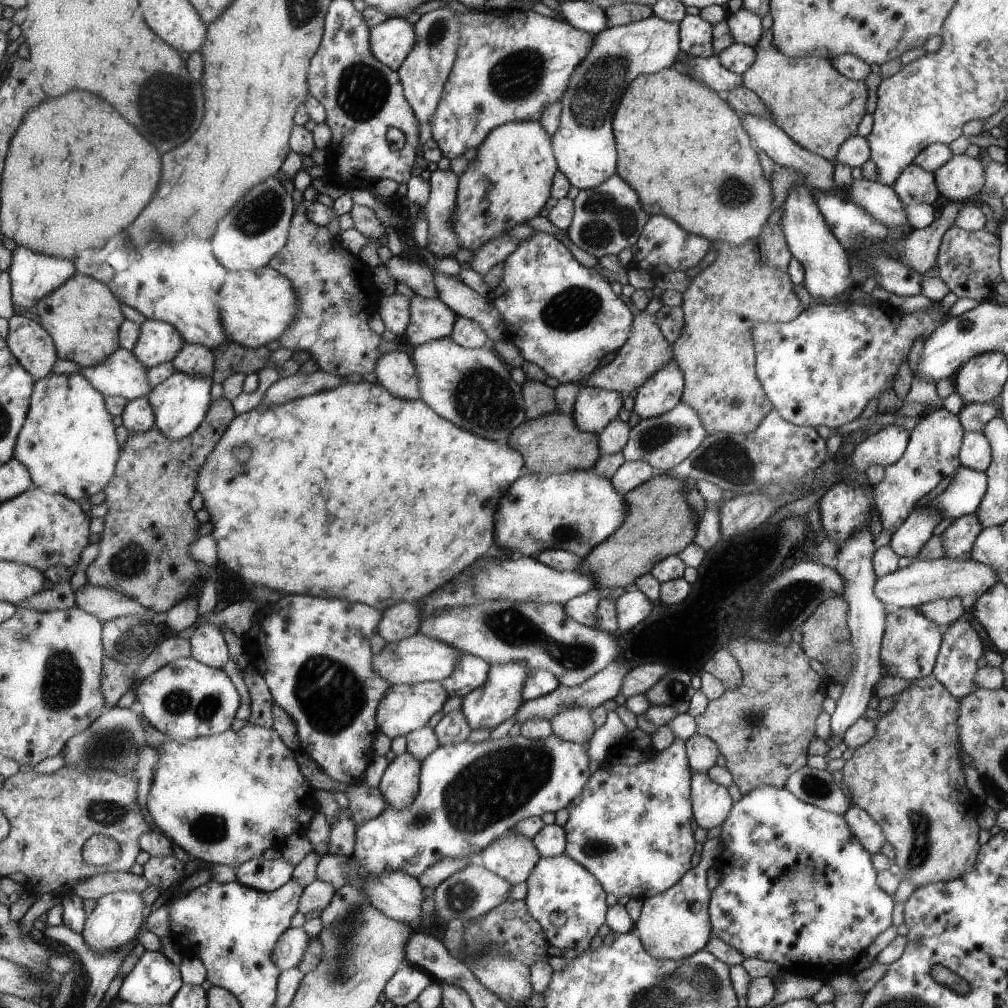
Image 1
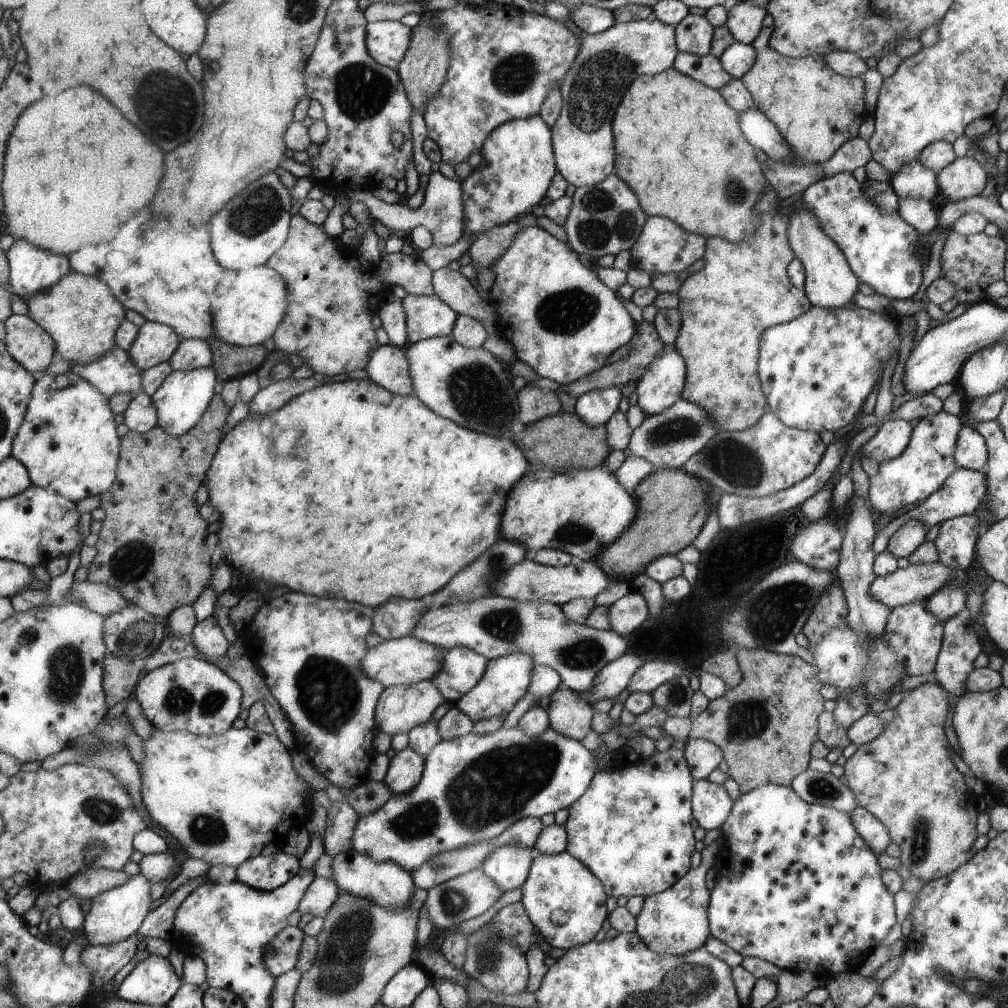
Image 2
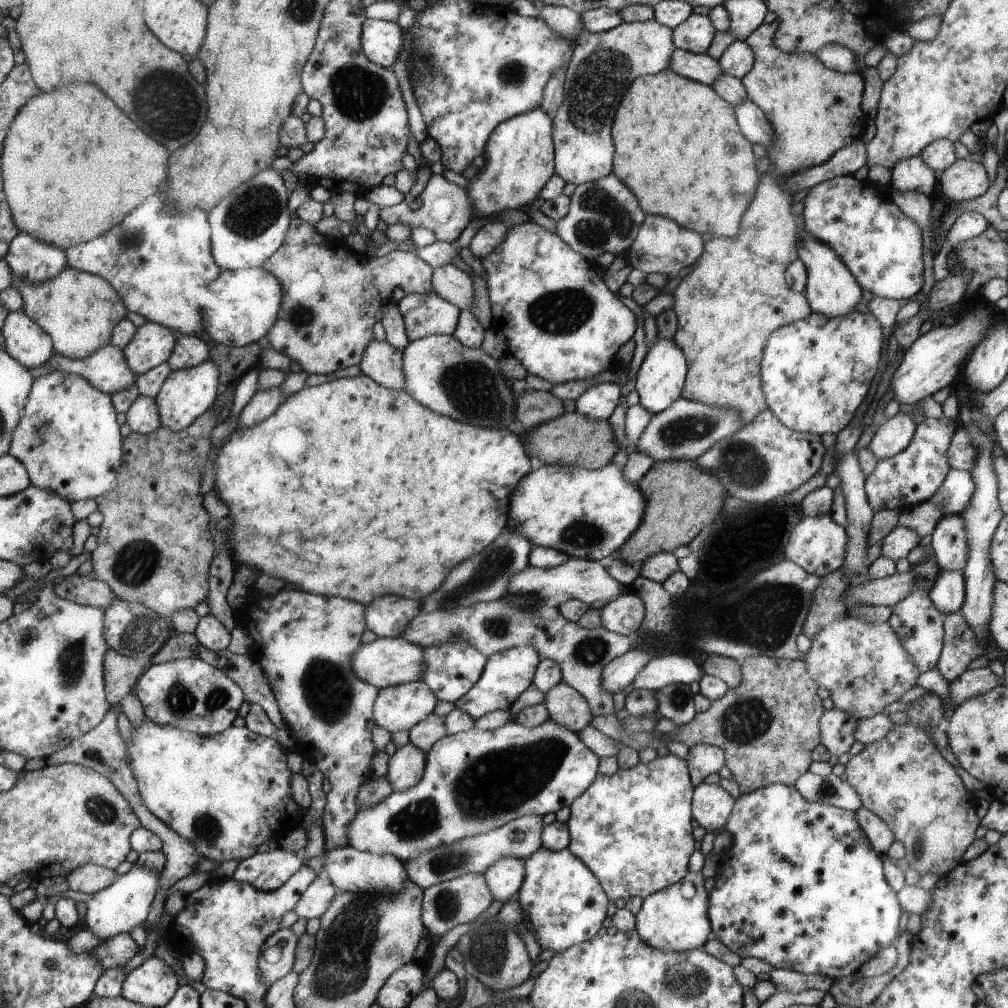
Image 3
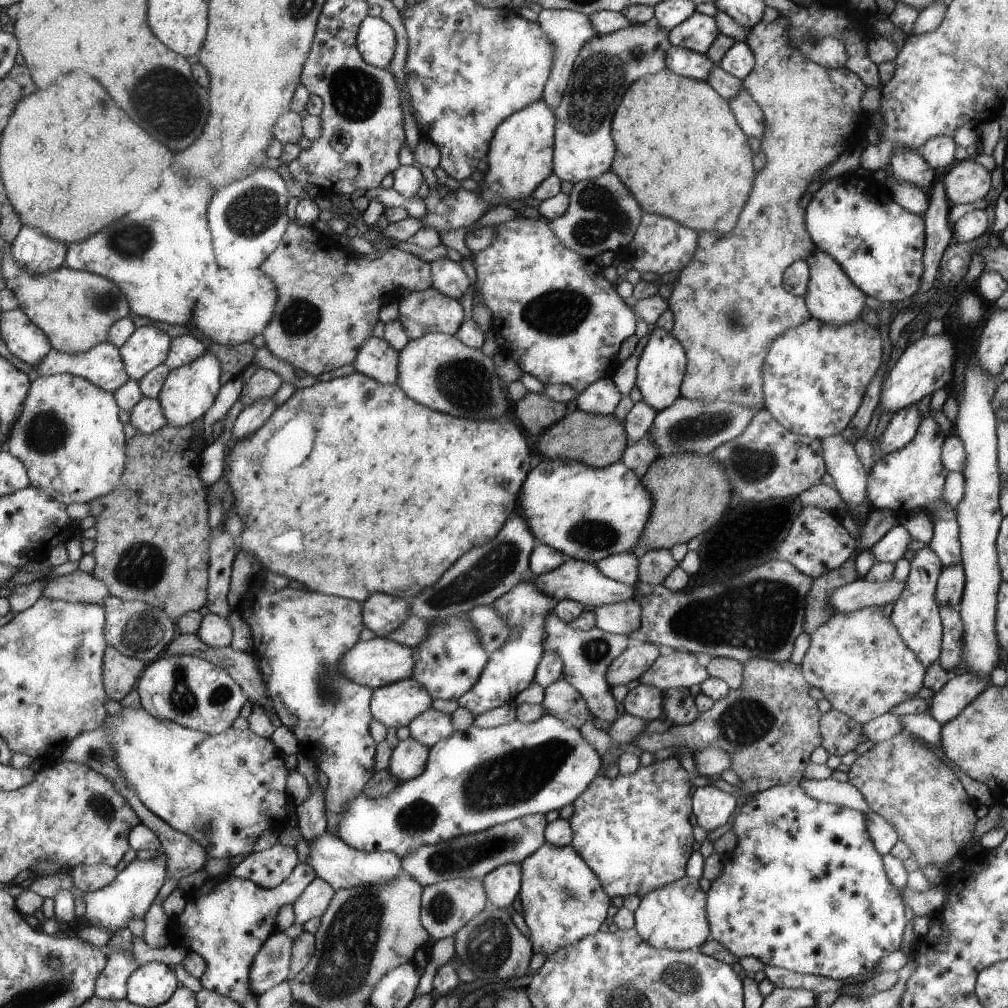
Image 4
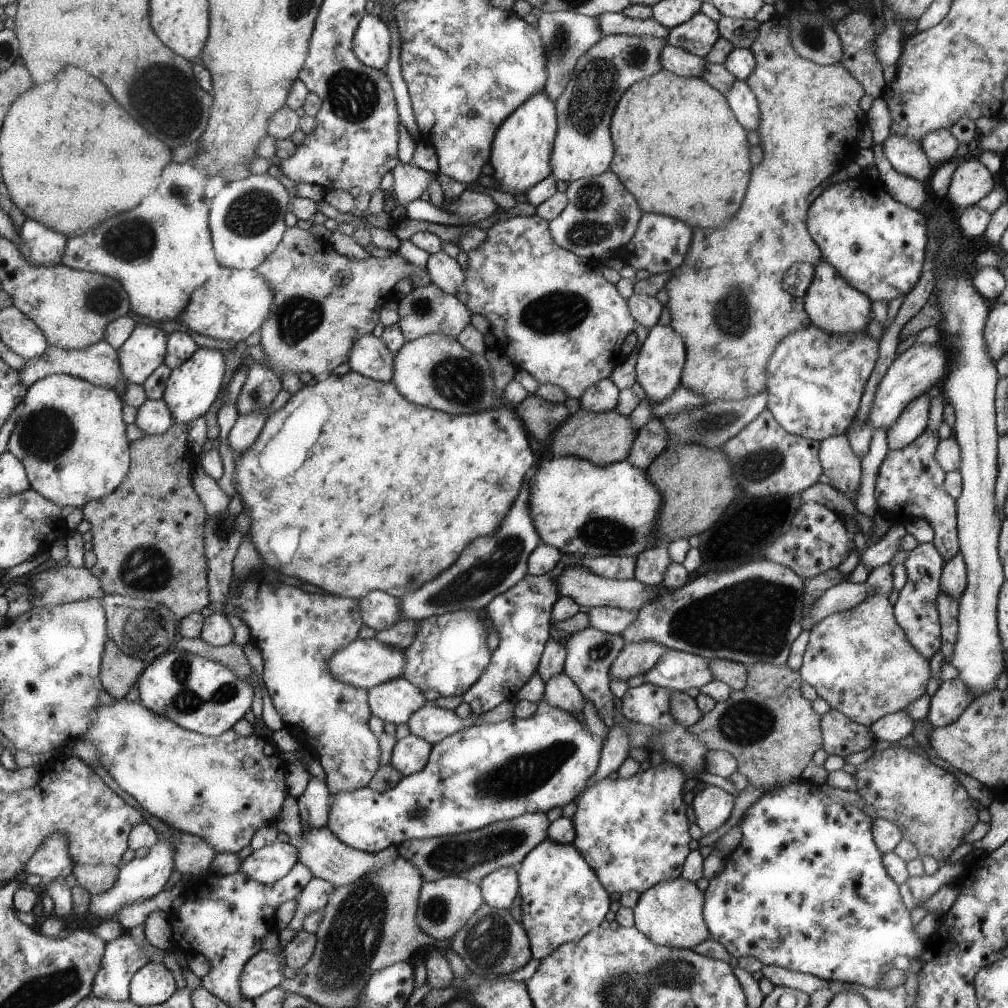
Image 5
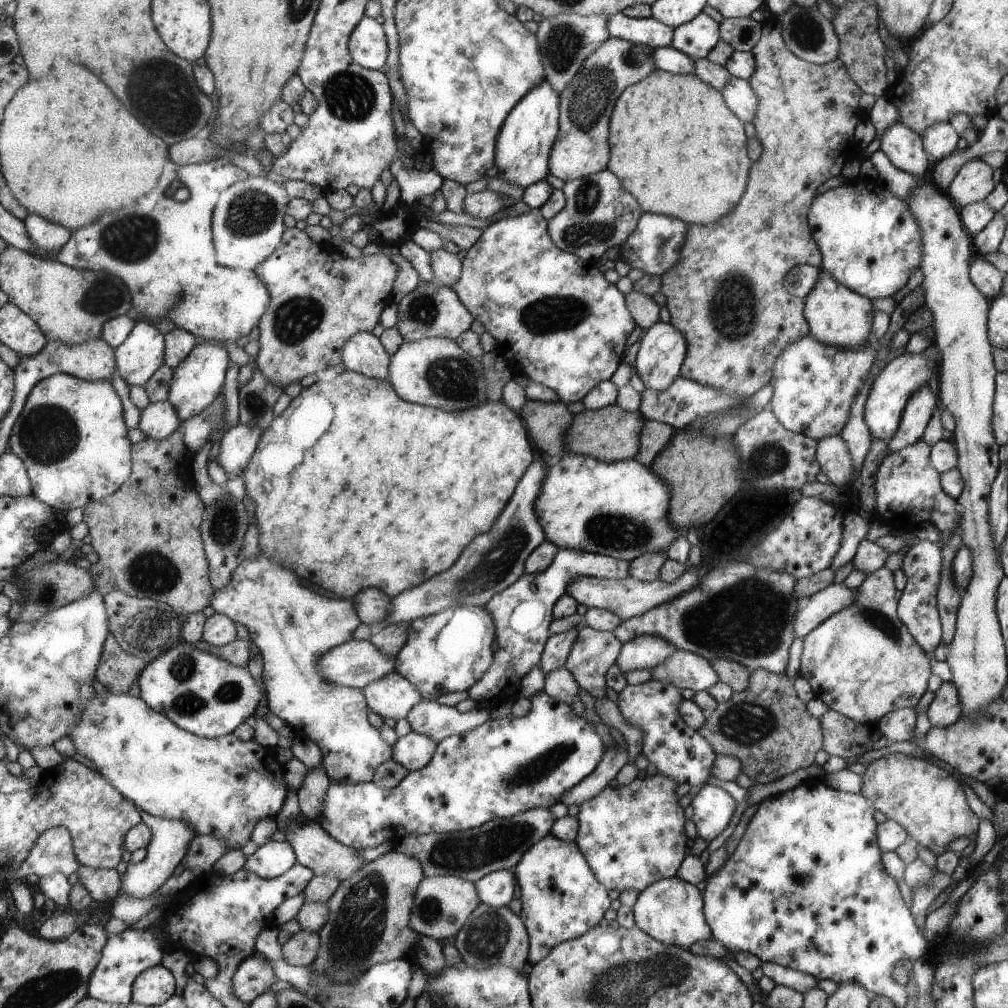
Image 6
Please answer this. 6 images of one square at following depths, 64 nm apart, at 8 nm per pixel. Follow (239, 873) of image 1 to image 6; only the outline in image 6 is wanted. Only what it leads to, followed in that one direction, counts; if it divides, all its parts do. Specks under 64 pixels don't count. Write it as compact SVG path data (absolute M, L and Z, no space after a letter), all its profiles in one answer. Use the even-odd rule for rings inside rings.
M269 841L249 855L242 867L262 879L272 879L283 874L295 862L293 848L287 841Z

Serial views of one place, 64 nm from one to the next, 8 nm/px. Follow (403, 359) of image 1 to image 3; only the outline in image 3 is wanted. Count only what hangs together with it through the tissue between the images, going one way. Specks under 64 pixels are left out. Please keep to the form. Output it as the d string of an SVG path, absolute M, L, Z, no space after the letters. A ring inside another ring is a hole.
M386 340L371 341L364 349L358 364L360 372L378 385L394 391L404 390L402 351L393 348Z

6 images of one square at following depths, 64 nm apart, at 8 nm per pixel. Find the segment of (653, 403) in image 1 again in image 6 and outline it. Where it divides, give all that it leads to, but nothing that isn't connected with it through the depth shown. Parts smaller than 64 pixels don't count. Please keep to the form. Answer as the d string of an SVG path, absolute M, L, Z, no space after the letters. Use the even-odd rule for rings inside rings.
M658 320L643 334L632 367L635 368L637 376L647 389L660 393L681 376L681 366L685 362L686 350L686 339L682 333L671 324Z

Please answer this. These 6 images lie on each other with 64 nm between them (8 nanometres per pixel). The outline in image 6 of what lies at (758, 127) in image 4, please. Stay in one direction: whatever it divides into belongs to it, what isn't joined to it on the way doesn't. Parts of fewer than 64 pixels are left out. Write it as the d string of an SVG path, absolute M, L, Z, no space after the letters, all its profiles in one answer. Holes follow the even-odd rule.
M729 77L725 86L719 91L730 107L731 112L738 116L740 121L752 122L756 115L757 97L748 83L748 79Z

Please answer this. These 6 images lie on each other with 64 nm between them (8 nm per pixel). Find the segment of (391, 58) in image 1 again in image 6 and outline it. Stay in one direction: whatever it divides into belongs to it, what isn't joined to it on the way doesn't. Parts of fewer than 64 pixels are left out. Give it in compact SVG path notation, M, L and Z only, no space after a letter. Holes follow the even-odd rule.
M361 18L348 40L352 59L368 69L381 70L387 56L385 32L374 18Z

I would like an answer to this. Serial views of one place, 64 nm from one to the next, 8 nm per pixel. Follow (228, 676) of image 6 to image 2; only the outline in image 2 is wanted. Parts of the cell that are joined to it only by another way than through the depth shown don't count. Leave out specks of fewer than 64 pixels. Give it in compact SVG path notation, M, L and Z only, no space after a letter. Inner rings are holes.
M196 657L177 659L141 674L132 694L153 728L205 736L221 734L231 727L242 700L242 689L231 676Z

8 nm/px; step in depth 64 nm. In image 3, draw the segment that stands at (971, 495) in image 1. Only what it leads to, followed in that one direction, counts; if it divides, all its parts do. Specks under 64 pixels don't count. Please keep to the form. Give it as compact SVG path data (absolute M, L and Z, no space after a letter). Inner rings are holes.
M949 469L939 488L923 503L904 508L898 521L903 527L915 529L921 537L931 534L943 515L960 515L966 510L974 491L971 473Z

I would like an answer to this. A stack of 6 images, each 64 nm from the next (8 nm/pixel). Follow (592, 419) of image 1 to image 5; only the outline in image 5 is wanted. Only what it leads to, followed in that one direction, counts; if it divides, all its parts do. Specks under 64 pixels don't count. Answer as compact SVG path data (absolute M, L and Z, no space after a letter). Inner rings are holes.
M607 377L587 387L578 398L578 402L580 407L586 411L594 413L613 411L617 404L618 392L618 388L611 382L611 379Z

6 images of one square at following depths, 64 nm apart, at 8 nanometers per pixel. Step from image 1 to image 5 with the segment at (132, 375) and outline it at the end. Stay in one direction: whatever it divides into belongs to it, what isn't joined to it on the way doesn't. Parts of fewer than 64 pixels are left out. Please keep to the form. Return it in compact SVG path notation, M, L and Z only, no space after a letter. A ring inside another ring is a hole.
M105 339L92 344L90 347L77 350L67 350L50 345L41 358L26 361L26 367L19 372L20 381L24 384L24 400L25 394L27 394L33 384L57 373L73 375L91 381L93 384L112 389L119 382L125 380L119 351Z

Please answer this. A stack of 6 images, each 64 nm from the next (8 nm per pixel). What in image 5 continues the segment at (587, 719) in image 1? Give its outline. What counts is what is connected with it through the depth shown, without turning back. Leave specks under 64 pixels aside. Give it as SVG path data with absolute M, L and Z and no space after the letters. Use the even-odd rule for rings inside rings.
M564 672L544 682L543 699L550 707L563 710L575 718L577 712L582 713L584 696Z

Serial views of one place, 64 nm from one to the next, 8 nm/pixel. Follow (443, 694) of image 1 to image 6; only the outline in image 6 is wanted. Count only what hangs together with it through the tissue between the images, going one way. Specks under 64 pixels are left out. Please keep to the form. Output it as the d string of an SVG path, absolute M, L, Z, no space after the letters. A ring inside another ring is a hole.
M390 673L362 688L366 705L382 719L406 718L414 704L421 700L418 689L398 673Z

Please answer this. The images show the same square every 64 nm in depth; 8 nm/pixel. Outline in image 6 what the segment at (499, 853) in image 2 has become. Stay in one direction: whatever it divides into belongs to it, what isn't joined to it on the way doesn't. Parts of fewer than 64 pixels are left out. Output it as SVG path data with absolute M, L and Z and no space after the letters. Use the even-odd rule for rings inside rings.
M499 869L474 882L477 888L480 902L486 905L501 908L513 899L513 888L515 888L516 878L514 873L508 869Z

